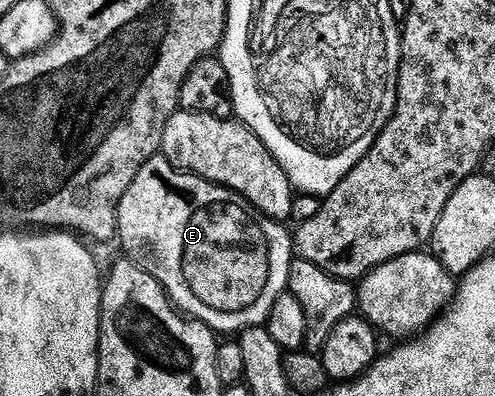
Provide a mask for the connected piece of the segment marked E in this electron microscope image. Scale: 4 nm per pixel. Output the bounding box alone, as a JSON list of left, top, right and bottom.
[117,157,295,333]

